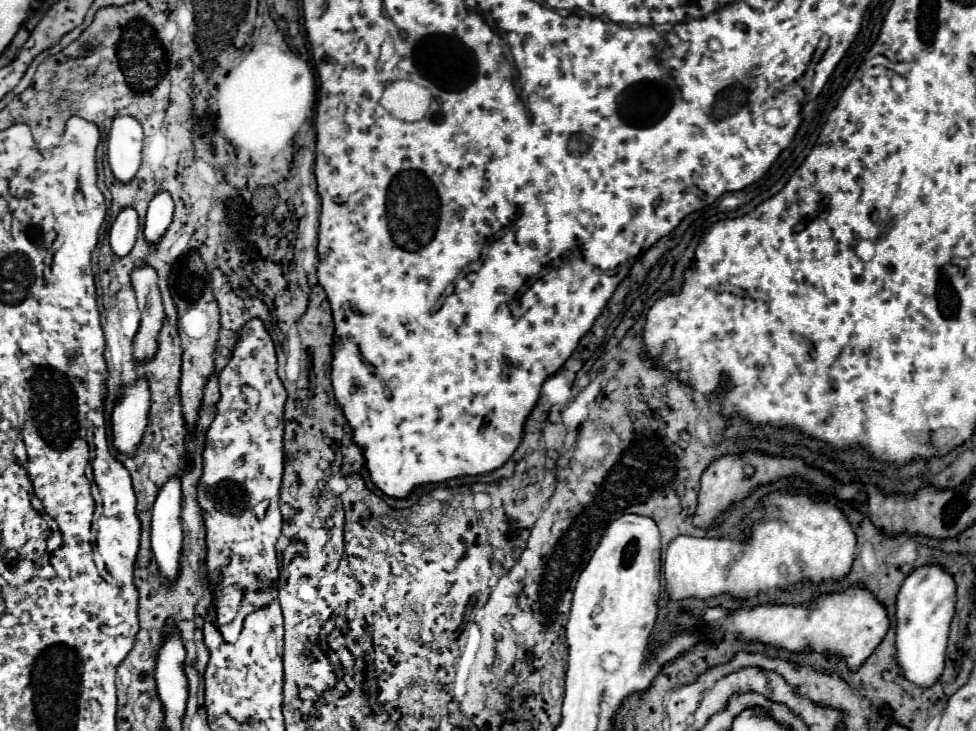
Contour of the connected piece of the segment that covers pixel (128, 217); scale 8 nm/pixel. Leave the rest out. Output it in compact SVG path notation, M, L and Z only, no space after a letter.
M123 208L119 212L119 216L115 218L111 232L109 232L111 248L119 258L123 258L131 252L131 248L135 246L135 240L137 240L137 232L139 232L137 212L133 208Z

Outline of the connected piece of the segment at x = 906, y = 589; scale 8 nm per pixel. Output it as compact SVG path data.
M923 566L913 570L899 594L897 594L897 626L895 626L895 648L897 664L905 680L915 686L933 686L945 668L945 650L949 638L949 624L955 614L955 582L939 566Z

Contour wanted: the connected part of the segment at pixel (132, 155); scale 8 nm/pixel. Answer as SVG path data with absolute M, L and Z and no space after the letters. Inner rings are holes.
M119 116L107 136L107 162L113 176L127 184L135 178L141 166L141 144L143 128L131 116Z

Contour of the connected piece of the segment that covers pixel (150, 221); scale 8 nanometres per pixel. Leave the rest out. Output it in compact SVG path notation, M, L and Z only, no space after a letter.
M159 192L147 210L147 220L145 220L145 230L143 236L149 244L157 244L159 238L167 232L169 224L173 220L173 200L167 192Z

